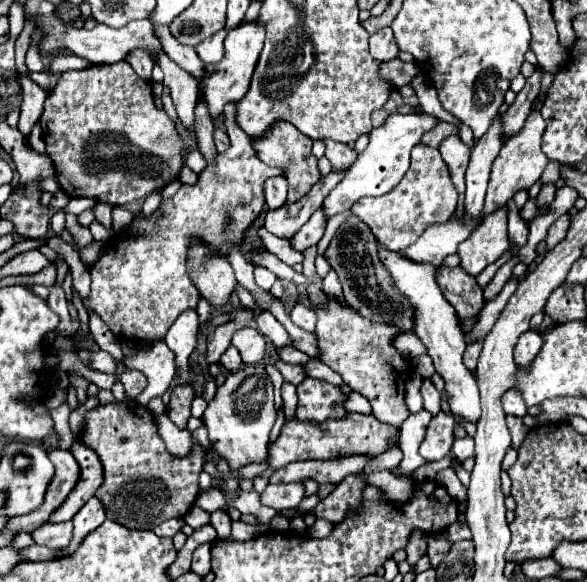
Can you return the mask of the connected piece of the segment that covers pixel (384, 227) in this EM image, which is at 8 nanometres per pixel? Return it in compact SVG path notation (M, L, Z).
M415 145L411 151L411 167L401 183L381 195L381 197L363 197L353 205L353 215L367 223L381 245L389 251L403 251L415 243L421 233L433 223L445 223L457 209L457 189L451 183L449 169L437 149L427 145Z

